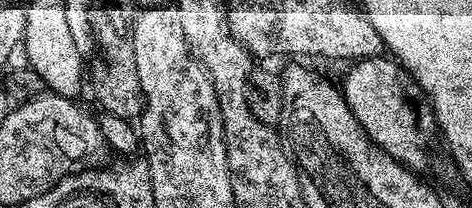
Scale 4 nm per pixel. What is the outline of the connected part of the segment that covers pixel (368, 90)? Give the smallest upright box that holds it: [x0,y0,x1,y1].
[340,56,438,172]

